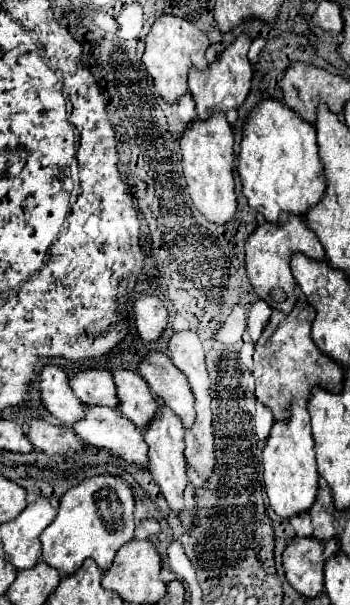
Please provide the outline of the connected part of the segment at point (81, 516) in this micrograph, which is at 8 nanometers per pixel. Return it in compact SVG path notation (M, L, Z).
M93 476L85 478L77 486L69 488L61 496L59 514L41 536L43 554L41 558L57 568L61 574L75 572L85 558L93 558L101 570L107 570L115 558L115 552L123 542L133 538L135 516L133 516L131 488L117 476Z

